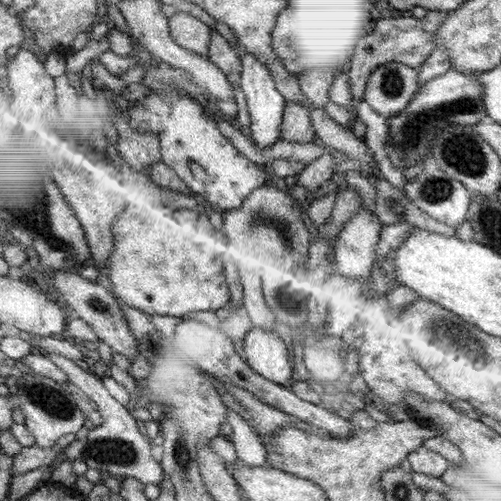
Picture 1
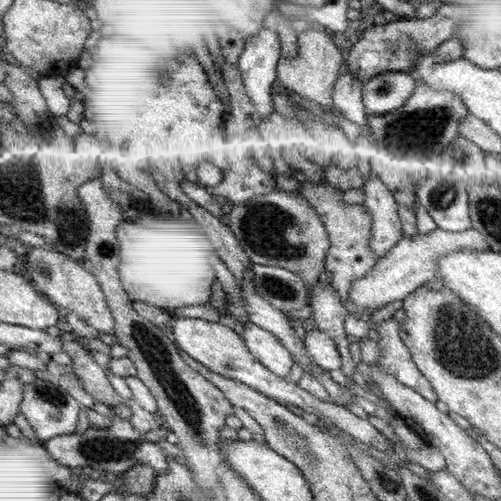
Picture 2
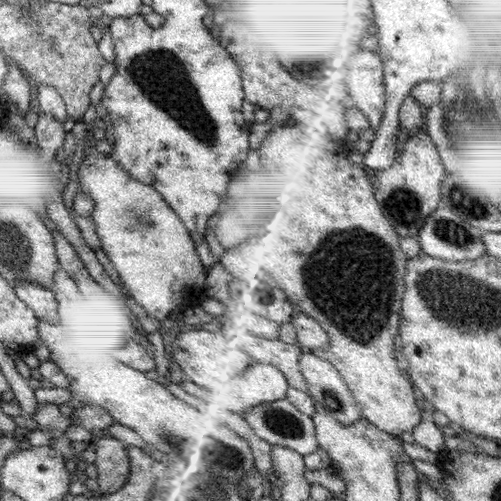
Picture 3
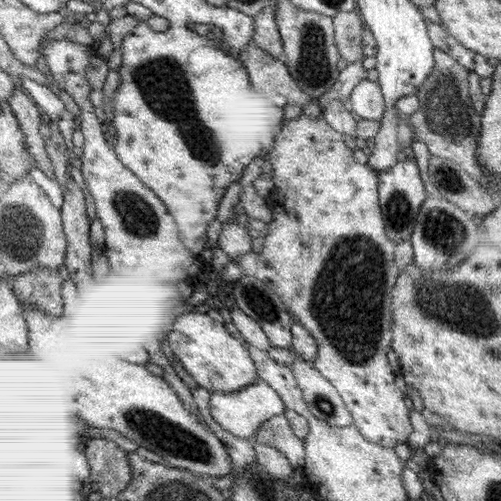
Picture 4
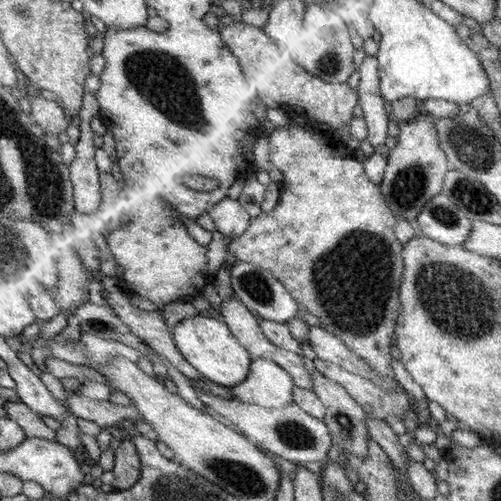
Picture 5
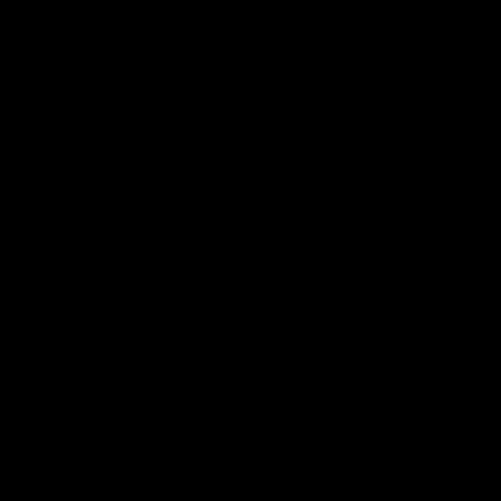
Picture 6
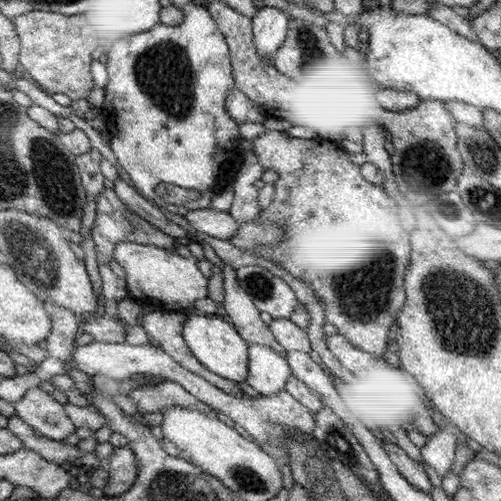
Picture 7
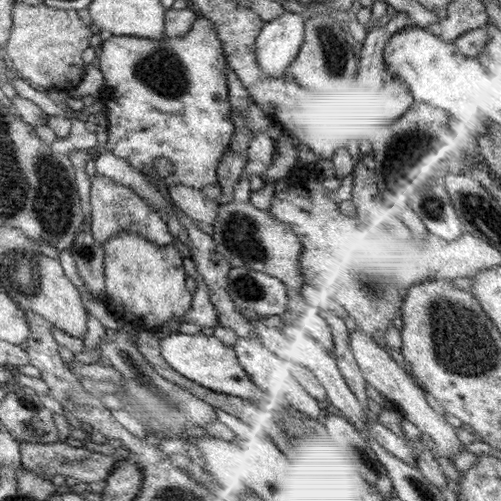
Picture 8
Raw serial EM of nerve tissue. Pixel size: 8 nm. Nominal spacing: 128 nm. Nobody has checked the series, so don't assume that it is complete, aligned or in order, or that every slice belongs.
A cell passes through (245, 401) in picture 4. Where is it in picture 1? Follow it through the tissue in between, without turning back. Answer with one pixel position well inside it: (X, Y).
(264, 351)

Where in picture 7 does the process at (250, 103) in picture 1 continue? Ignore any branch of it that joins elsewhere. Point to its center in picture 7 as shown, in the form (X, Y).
(270, 25)

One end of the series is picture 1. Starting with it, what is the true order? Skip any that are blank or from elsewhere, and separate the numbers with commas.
1, 2, 8, 7, 5, 3, 4

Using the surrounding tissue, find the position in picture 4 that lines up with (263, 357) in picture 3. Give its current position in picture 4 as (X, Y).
(266, 368)

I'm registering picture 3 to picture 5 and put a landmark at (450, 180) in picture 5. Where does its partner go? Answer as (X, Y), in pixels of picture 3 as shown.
(452, 189)

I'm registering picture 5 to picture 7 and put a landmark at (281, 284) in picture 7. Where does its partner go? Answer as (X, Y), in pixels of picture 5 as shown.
(278, 284)

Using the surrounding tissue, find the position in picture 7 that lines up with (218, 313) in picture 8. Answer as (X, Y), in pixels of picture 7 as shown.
(232, 301)

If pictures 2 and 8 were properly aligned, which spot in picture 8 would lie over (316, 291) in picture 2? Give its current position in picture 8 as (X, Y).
(305, 293)

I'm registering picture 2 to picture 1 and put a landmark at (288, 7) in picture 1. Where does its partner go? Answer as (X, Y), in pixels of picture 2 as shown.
(279, 14)

